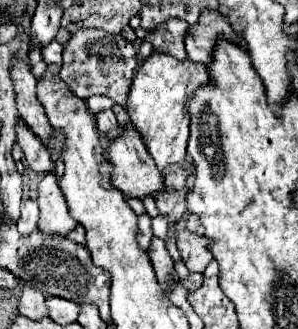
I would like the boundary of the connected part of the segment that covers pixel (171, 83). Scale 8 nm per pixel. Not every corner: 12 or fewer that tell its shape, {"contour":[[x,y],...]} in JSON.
{"contour":[[152,52],[128,114],[160,170],[186,158],[204,64]]}

